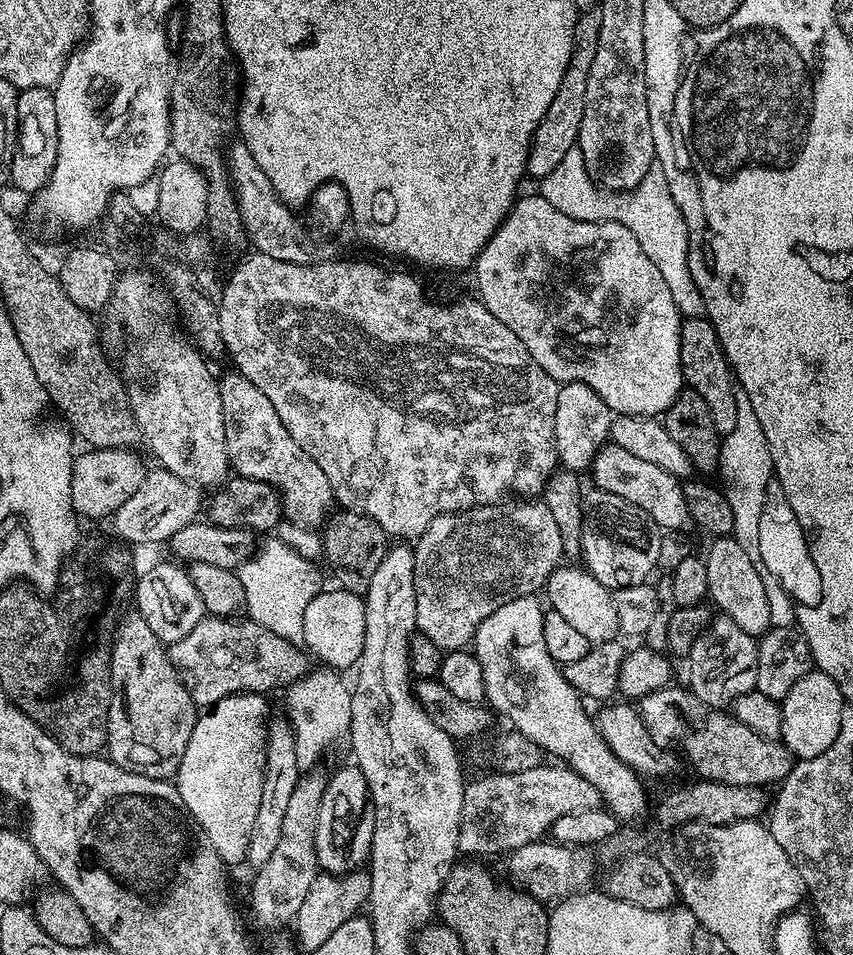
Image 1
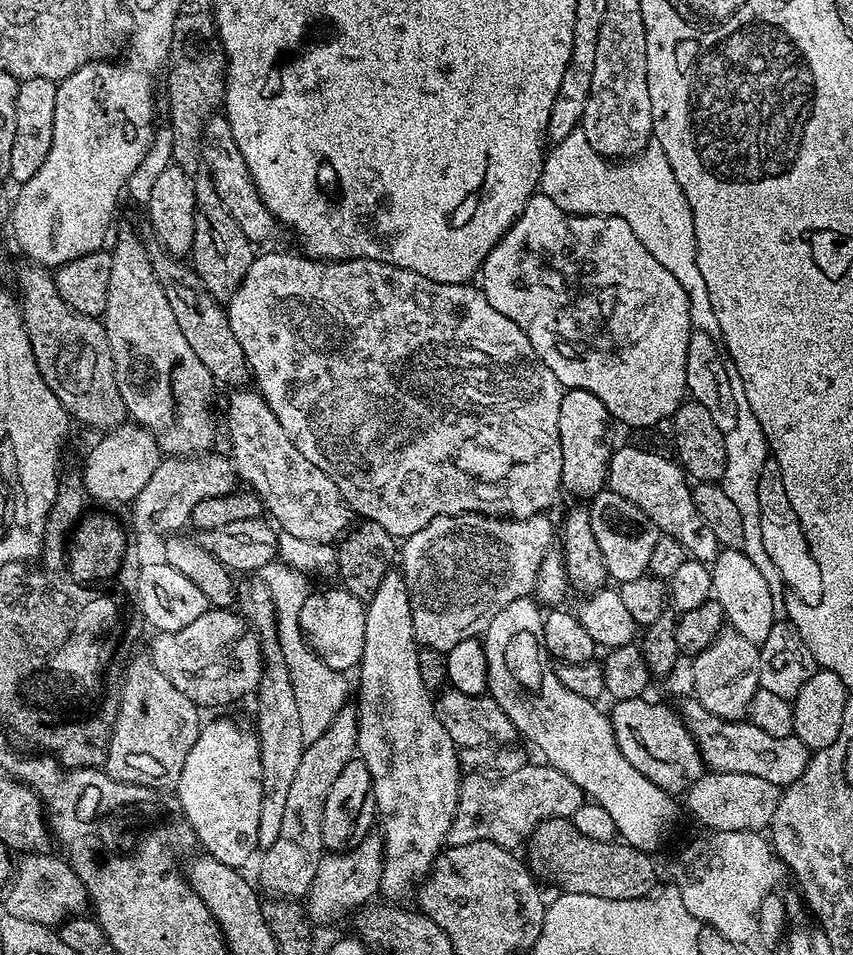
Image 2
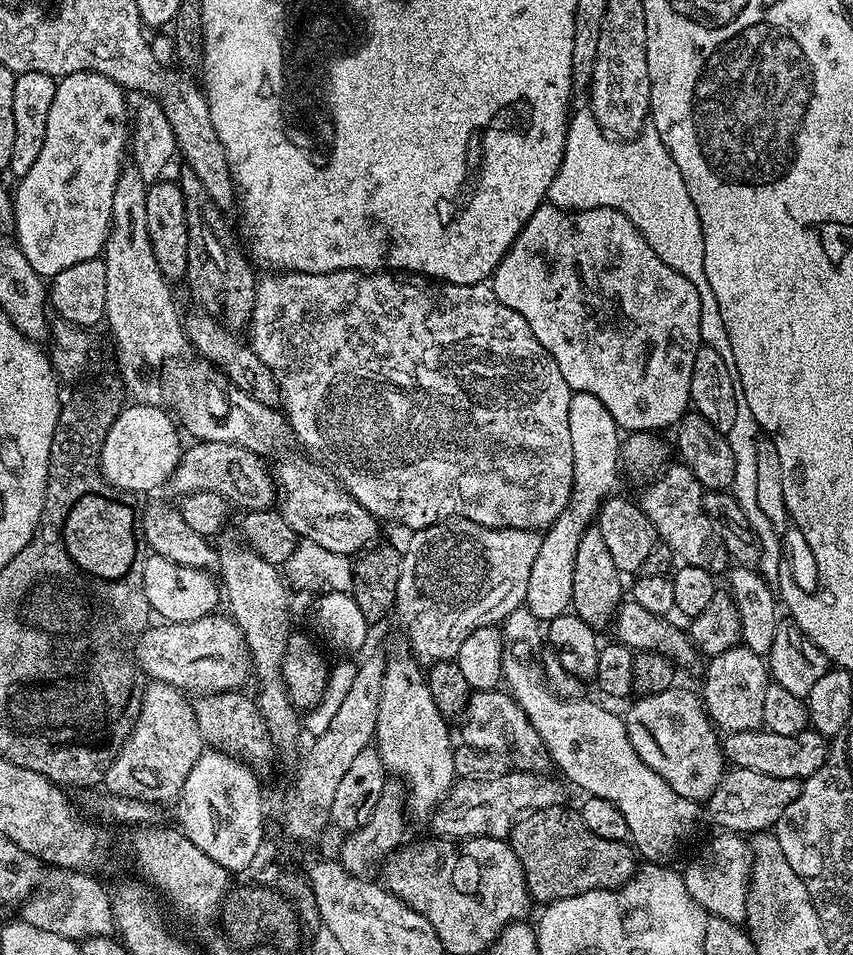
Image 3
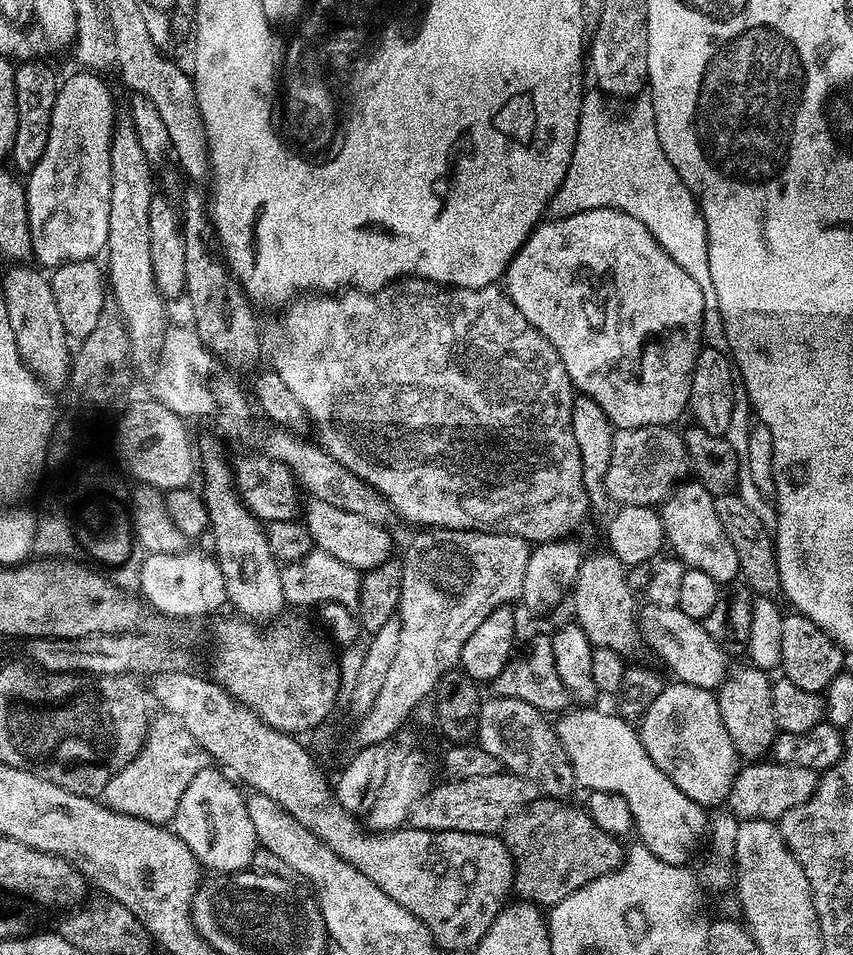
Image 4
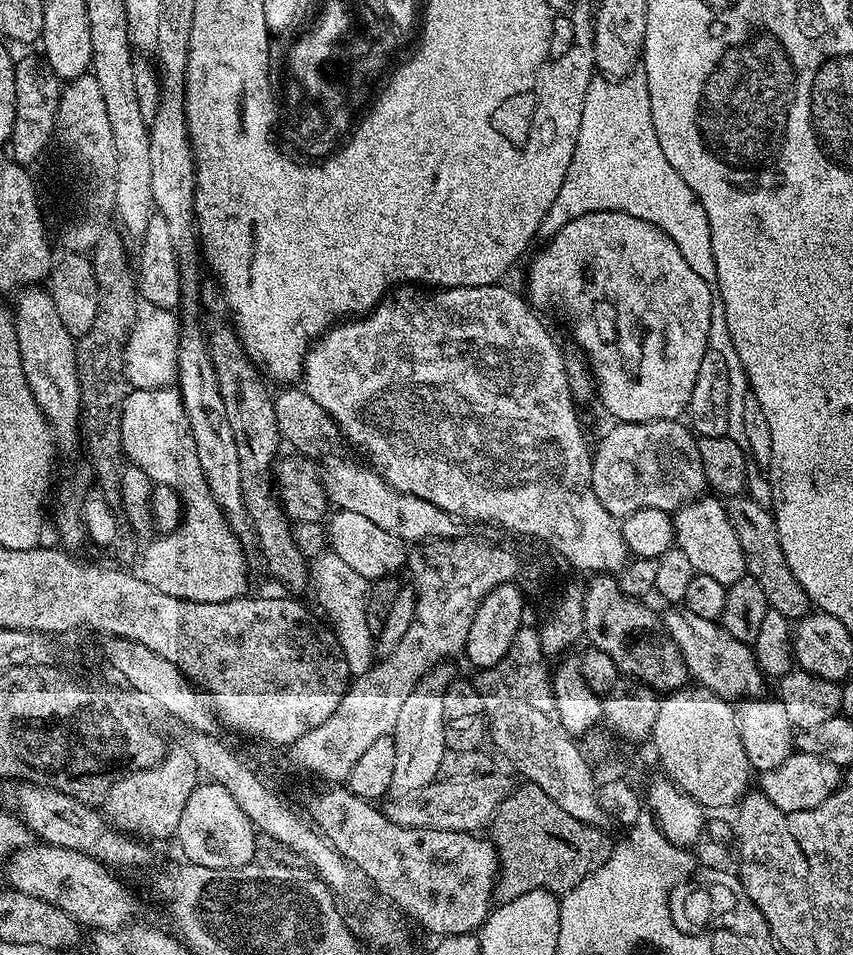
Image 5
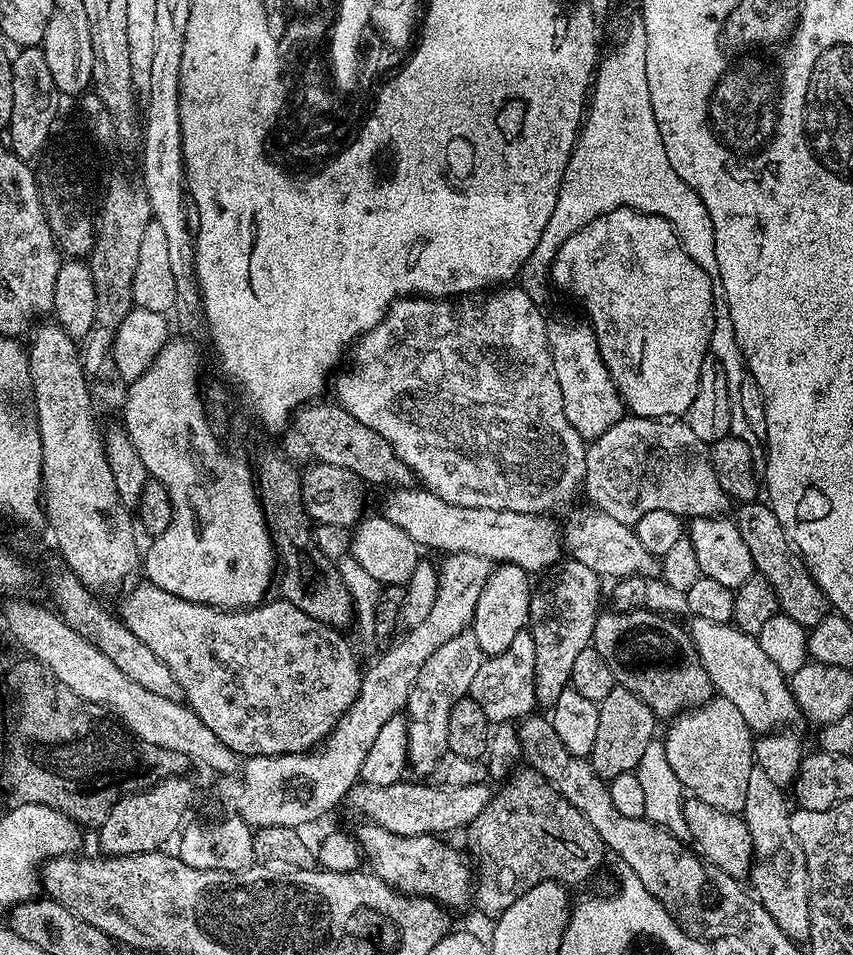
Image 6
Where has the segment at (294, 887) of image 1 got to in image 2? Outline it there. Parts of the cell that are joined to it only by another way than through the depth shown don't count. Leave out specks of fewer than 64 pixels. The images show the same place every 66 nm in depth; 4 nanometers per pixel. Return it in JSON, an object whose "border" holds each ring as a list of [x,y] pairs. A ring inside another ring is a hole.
{"border":[[[346,706],[338,710],[334,722],[326,726],[326,734],[305,747],[302,762],[298,762],[298,770],[286,798],[282,831],[274,846],[263,849],[262,852],[264,861],[260,864],[259,887],[264,887],[269,897],[307,897],[308,888],[314,882],[314,874],[326,855],[322,834],[322,810],[326,810],[326,794],[330,794],[330,786],[334,786],[338,774],[342,774],[342,770],[357,755],[357,742],[358,712],[355,707]]]}

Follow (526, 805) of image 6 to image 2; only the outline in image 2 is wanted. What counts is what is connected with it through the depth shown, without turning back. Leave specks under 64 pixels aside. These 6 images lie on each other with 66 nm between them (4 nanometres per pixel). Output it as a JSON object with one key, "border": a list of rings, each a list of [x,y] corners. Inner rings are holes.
{"border":[[[552,816],[549,820],[543,820],[527,841],[528,856],[526,855],[526,860],[531,871],[537,877],[543,878],[545,876],[546,879],[553,880],[558,886],[557,889],[565,892],[594,894],[598,898],[614,898],[615,900],[642,898],[643,896],[652,895],[657,887],[656,868],[652,865],[651,860],[653,857],[642,849],[636,849],[628,843],[612,843],[611,839],[595,840],[586,834],[582,834],[576,829],[576,825],[571,819],[563,816]]]}

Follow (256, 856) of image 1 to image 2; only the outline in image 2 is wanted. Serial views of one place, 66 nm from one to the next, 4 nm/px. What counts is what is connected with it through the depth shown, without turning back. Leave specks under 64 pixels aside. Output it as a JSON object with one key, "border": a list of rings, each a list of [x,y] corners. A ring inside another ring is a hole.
{"border":[[[264,583],[248,584],[238,592],[238,608],[248,625],[256,631],[264,659],[264,673],[254,693],[256,700],[256,724],[254,731],[260,740],[262,768],[262,800],[259,811],[257,842],[261,849],[274,846],[279,832],[282,831],[282,817],[286,811],[286,798],[298,762],[302,762],[306,742],[302,738],[302,725],[298,719],[298,702],[294,702],[293,673],[288,673],[286,651],[279,646],[276,632],[275,604]]]}

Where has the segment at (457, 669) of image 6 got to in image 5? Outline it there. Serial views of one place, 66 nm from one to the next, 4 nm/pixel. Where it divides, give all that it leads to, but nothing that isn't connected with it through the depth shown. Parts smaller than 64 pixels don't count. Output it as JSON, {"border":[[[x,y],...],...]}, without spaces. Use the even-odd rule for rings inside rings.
{"border":[[[436,666],[423,676],[420,685],[406,698],[399,711],[398,722],[391,737],[394,742],[394,778],[391,791],[396,796],[414,796],[418,790],[430,786],[438,779],[442,758],[446,751],[446,734],[442,730],[442,698],[454,673],[448,666]]]}

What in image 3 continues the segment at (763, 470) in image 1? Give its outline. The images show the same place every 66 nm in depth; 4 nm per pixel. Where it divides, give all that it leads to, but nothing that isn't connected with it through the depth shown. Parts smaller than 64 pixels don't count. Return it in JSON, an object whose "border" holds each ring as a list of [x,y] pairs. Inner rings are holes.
{"border":[[[739,397],[737,404],[738,414],[734,414],[734,426],[730,426],[730,430],[726,433],[730,442],[730,451],[734,454],[734,482],[730,491],[735,496],[742,514],[746,514],[752,533],[756,536],[756,541],[760,543],[758,571],[767,584],[776,586],[779,585],[780,572],[782,576],[782,536],[777,525],[772,524],[770,518],[766,518],[766,514],[762,514],[762,510],[758,506],[758,494],[756,492],[758,440],[761,439],[762,433],[754,414],[750,414],[750,406],[746,406],[744,397]]]}

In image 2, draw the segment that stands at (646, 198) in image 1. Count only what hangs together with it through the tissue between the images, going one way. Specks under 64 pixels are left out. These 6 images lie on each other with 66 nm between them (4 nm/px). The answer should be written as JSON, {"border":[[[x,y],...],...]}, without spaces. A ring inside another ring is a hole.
{"border":[[[578,126],[566,138],[555,141],[556,148],[544,158],[539,191],[554,202],[563,212],[573,216],[617,216],[630,222],[630,230],[638,234],[638,242],[654,254],[670,274],[686,290],[690,302],[692,327],[697,332],[719,333],[718,318],[710,303],[706,282],[698,270],[696,239],[694,238],[694,214],[670,170],[670,162],[658,143],[649,143],[637,156],[613,162],[599,156],[588,145],[583,127]]]}

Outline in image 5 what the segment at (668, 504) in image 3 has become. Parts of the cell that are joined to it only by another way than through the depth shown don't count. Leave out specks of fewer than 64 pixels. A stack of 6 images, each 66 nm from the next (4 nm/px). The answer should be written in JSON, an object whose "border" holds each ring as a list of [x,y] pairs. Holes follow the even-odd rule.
{"border":[[[705,494],[691,504],[683,504],[671,513],[671,518],[676,535],[675,547],[686,554],[693,573],[714,578],[726,586],[745,576],[748,571],[746,554],[742,554],[738,534],[734,534],[734,526],[730,526],[727,507],[715,495]]]}

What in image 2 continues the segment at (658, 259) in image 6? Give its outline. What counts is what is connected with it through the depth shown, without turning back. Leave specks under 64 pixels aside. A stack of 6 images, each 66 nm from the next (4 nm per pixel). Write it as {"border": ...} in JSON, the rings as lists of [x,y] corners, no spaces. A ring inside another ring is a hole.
{"border":[[[543,194],[532,196],[526,202],[522,214],[506,230],[506,234],[490,250],[490,254],[485,258],[483,266],[478,273],[479,287],[486,294],[490,306],[498,310],[498,314],[506,314],[514,326],[518,326],[530,338],[530,347],[536,351],[536,357],[540,359],[558,378],[558,382],[564,389],[577,388],[578,390],[588,390],[606,406],[611,419],[624,424],[629,424],[632,428],[652,428],[655,424],[667,421],[674,413],[680,409],[680,405],[686,399],[688,387],[686,386],[686,350],[690,346],[690,338],[694,331],[692,319],[690,318],[690,302],[686,290],[662,262],[656,261],[654,254],[638,242],[638,234],[630,230],[630,222],[626,222],[617,216],[573,216],[563,212],[550,198]]]}

